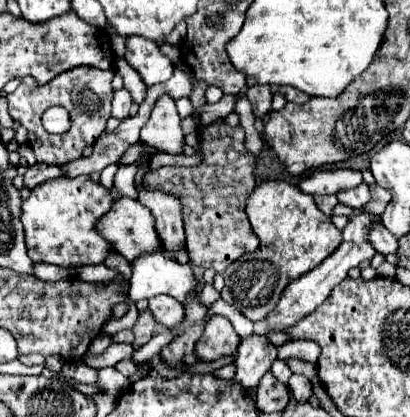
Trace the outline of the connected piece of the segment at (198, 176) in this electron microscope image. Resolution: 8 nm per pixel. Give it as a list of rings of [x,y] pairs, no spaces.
[[[216,121],[210,127],[204,127],[200,131],[200,153],[204,155],[204,161],[196,167],[162,167],[156,171],[146,173],[144,183],[148,189],[158,189],[158,191],[166,191],[166,193],[174,193],[178,195],[178,199],[184,205],[184,227],[186,227],[186,249],[188,249],[188,257],[190,263],[196,267],[212,267],[214,271],[224,271],[230,263],[234,263],[238,257],[242,257],[242,253],[248,251],[256,251],[260,247],[258,237],[254,235],[248,217],[246,217],[246,199],[250,197],[250,193],[256,187],[254,181],[254,165],[256,165],[256,157],[250,155],[250,151],[246,151],[244,145],[246,137],[244,137],[244,129],[234,129],[228,127],[224,121]]]

